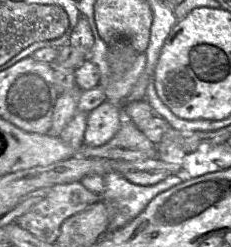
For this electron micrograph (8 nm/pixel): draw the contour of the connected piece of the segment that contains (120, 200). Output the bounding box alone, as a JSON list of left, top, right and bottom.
[101,172,183,231]

